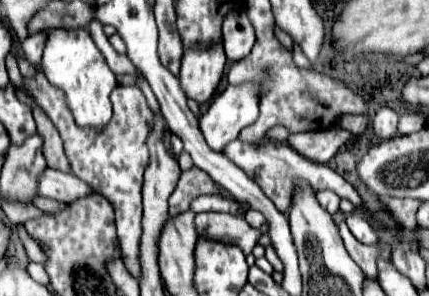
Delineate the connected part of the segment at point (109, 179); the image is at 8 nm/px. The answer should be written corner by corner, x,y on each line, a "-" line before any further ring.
38,71
34,79
24,79
24,81
30,95
46,111
46,115
52,119
52,123
60,131
60,137
64,141
64,151
72,165
74,175
86,181
94,191
98,191
112,203
116,211
116,227
118,227
118,241
122,249
122,261
128,273
134,277
134,241
140,241
140,235
142,235
142,225
140,225
142,173
148,165
146,137
148,137
148,129
152,129
152,111
142,91
138,87
118,85
110,95
110,101
114,105
114,117
108,129
104,129
104,133
96,133
96,129
80,129
74,123
70,109
64,105
64,93
52,87
42,71

